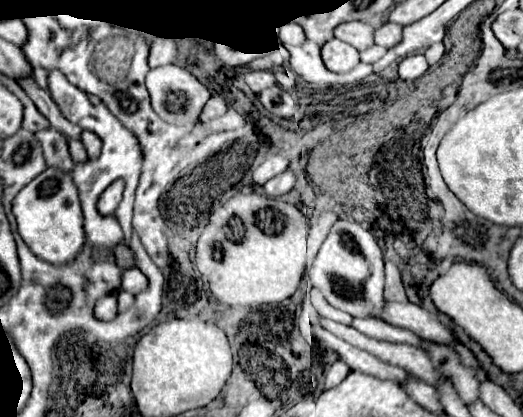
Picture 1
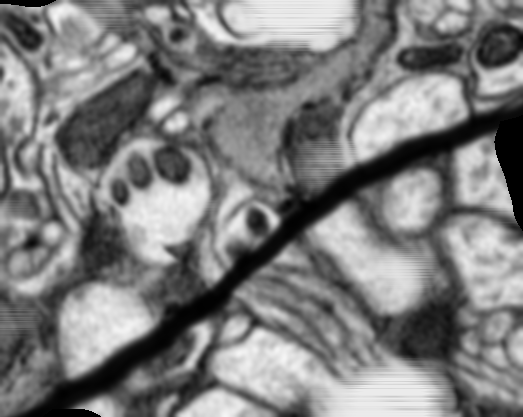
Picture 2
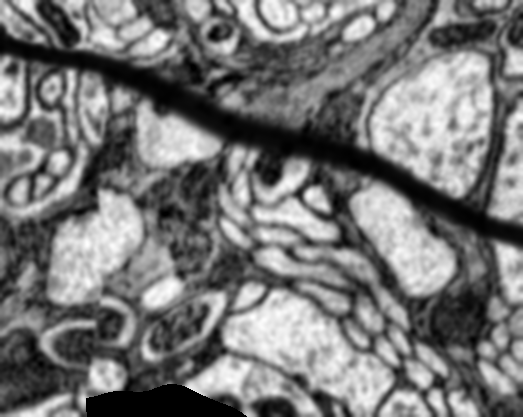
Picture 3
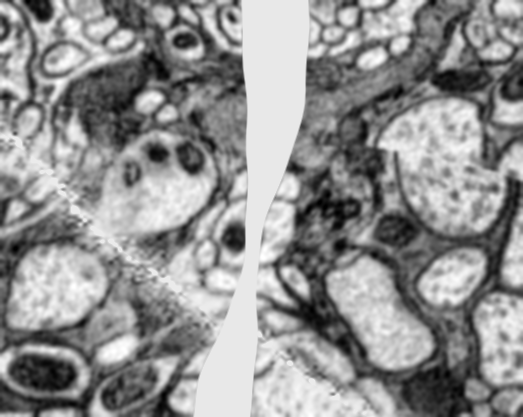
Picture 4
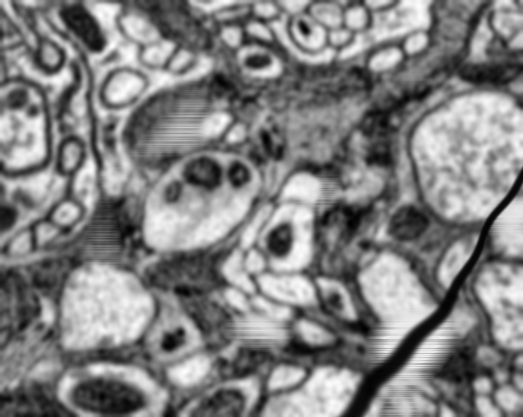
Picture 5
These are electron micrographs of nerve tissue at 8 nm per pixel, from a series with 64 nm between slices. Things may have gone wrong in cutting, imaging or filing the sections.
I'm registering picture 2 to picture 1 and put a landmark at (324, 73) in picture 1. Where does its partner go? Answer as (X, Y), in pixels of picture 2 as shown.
(226, 34)

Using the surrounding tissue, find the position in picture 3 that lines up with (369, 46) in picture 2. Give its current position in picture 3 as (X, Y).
(402, 27)

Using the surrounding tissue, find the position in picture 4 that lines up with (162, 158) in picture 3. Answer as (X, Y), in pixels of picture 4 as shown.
(126, 224)

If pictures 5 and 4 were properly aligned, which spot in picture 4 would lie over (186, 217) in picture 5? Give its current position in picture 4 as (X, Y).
(141, 199)

